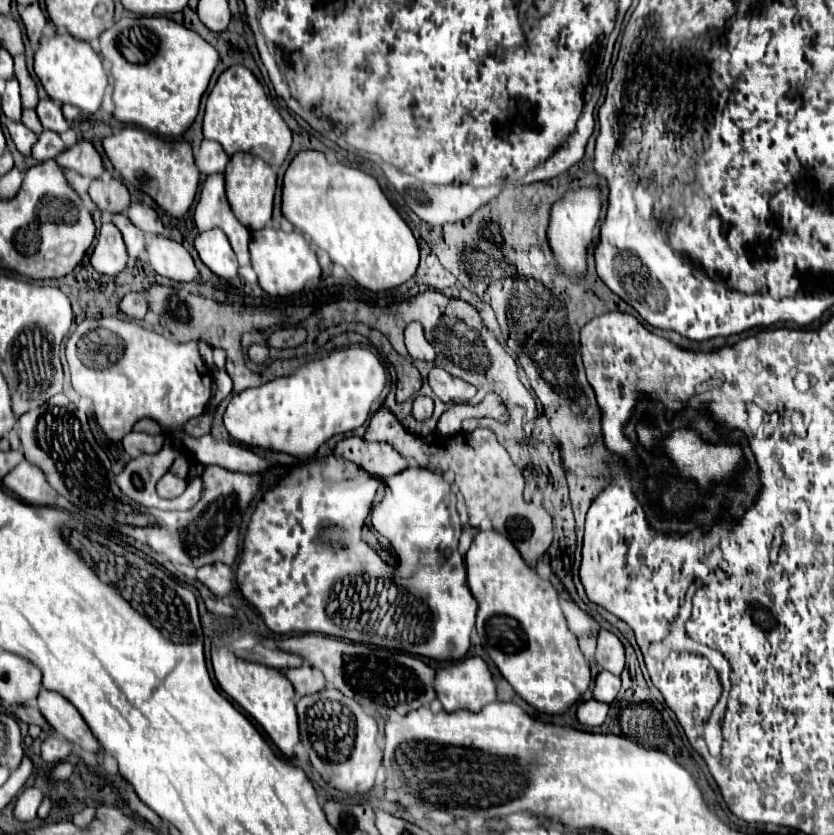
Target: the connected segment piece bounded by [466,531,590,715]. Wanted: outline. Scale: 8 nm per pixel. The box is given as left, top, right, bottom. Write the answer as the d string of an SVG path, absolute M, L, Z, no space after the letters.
M482 531L474 537L466 553L466 569L470 591L478 601L476 631L482 639L482 647L496 663L502 677L534 709L548 715L568 711L590 687L590 665L578 647L576 635L566 627L566 619L562 615L556 589L550 585L550 581L538 577L536 569L522 559L522 555L518 553L518 549L514 549L510 539L502 537L496 531Z

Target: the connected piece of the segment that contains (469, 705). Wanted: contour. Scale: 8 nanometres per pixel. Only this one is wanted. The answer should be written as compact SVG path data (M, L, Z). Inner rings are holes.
M466 657L462 661L456 661L456 663L450 663L442 669L438 669L436 677L434 677L434 691L446 711L458 711L458 709L478 711L484 705L496 701L492 673L490 673L486 661L480 657Z

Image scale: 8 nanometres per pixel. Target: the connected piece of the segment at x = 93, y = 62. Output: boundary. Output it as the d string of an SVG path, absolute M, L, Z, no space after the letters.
M68 33L42 37L34 55L34 71L52 101L76 105L84 113L96 113L100 109L104 91L108 87L108 73L102 67L100 55L86 41L78 41Z

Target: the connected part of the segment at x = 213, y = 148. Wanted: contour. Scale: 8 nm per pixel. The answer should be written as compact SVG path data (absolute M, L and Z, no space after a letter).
M202 141L202 147L200 147L200 153L196 157L196 165L202 173L206 175L212 175L212 173L224 173L226 165L228 165L230 157L224 153L224 149L214 143L214 141Z

